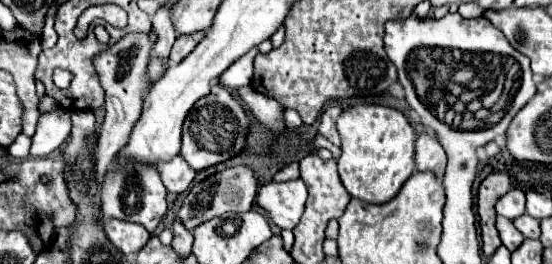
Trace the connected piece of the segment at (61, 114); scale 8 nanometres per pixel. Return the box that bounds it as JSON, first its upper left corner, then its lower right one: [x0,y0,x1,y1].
[30,107,72,157]

